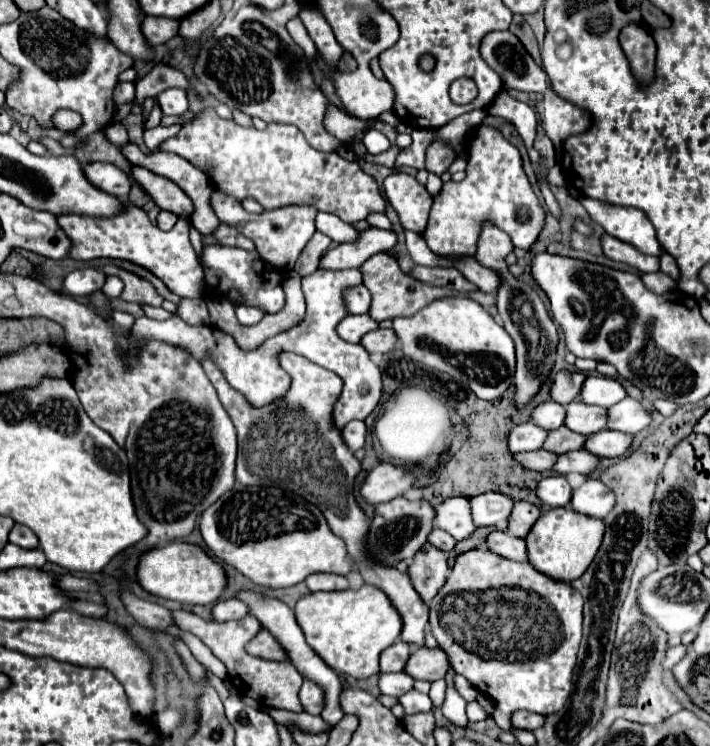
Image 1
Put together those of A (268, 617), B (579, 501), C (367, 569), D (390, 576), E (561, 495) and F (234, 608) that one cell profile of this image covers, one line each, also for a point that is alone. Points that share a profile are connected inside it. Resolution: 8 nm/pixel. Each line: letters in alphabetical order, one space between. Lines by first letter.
A
B
C D
E
F

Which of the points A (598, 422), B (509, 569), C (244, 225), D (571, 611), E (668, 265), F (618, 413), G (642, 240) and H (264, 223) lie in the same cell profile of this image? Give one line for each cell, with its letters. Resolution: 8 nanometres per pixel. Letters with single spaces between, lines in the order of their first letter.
A
B D
C H
E
F
G

